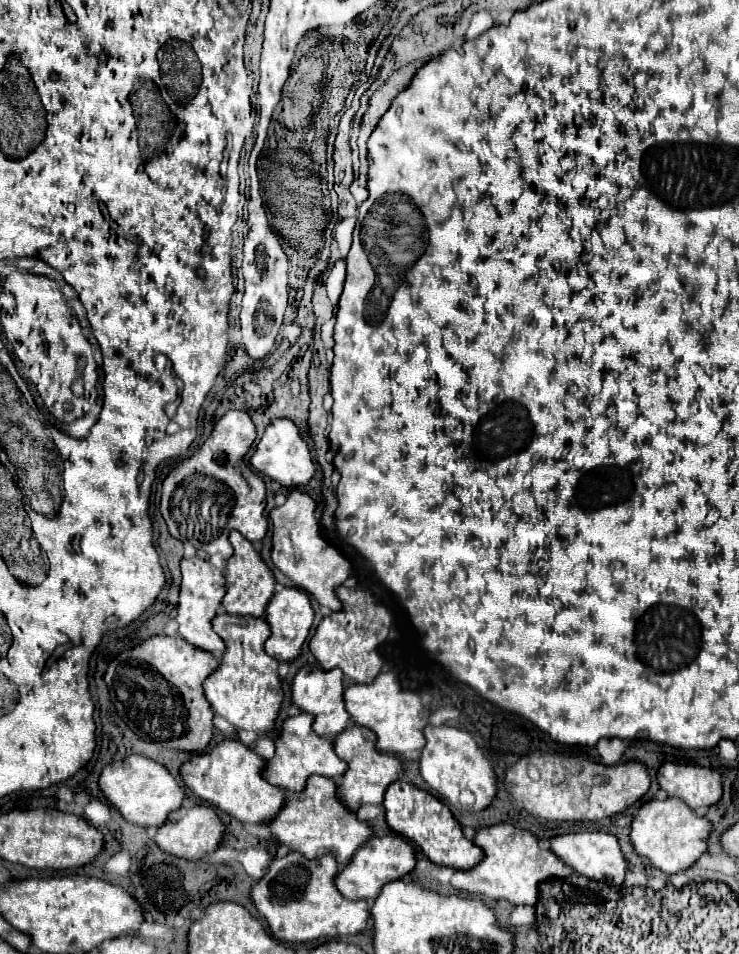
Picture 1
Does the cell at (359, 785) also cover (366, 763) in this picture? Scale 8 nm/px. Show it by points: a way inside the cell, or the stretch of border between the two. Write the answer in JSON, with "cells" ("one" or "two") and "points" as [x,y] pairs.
{"cells":"one","points":[[358,773]]}

